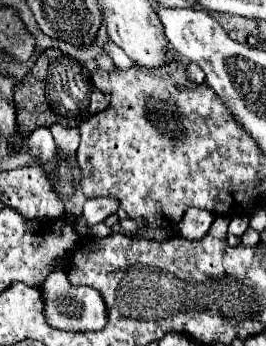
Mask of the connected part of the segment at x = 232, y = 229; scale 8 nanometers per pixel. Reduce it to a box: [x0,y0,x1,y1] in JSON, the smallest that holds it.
[228,215,248,237]

